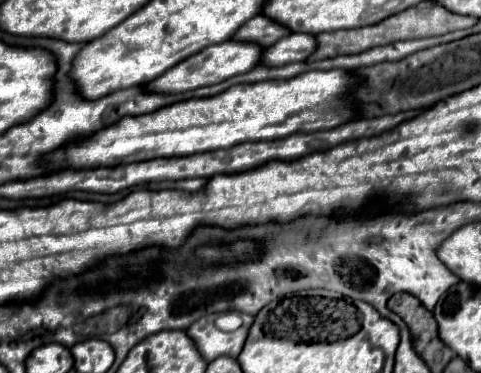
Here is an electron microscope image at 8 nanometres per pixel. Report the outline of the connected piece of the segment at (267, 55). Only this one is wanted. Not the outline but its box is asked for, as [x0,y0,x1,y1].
[259,34,315,66]

